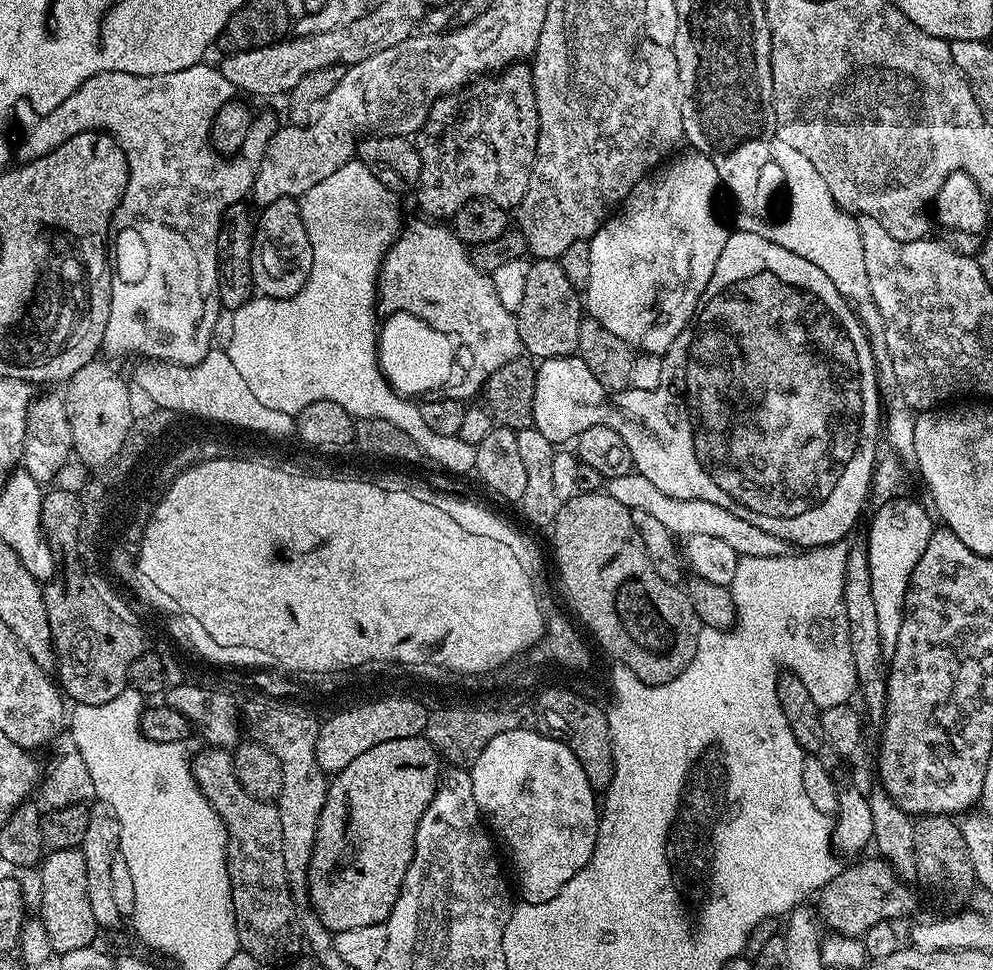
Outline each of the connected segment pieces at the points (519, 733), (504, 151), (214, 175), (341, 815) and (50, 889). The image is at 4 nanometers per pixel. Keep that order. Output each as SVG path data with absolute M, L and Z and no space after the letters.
M521 726L510 730L506 734L498 734L498 738L494 738L494 742L490 742L490 746L486 746L486 750L482 750L482 754L478 754L478 762L474 762L470 769L472 774L472 789L474 790L474 802L480 807L487 827L491 829L493 833L500 832L501 838L504 839L505 846L508 847L508 856L512 859L513 870L516 871L514 884L515 887L516 884L520 887L519 899L525 904L545 904L546 902L550 902L550 898L557 896L562 890L562 886L566 886L566 882L570 882L570 878L574 878L574 874L578 874L578 870L582 870L588 865L590 858L594 854L596 829L598 827L598 796L586 778L586 770L582 770L578 758L574 758L574 754L561 740L556 740L543 731L540 732L531 732L527 726Z
M524 62L510 64L495 74L485 74L465 84L457 92L439 96L414 140L420 156L420 183L416 185L414 195L424 211L421 213L428 218L452 218L471 200L489 200L505 210L519 209L530 186L530 174L536 161L539 125L532 70Z
M201 62L190 66L186 70L178 70L174 74L158 74L157 76L139 76L138 74L126 74L125 72L103 72L94 74L62 102L50 114L40 116L37 124L29 130L18 144L18 156L21 161L42 158L42 154L50 154L62 142L74 138L74 134L83 132L107 132L118 142L120 149L128 159L128 185L124 196L116 208L114 217L114 228L120 233L114 236L114 279L112 282L112 301L110 302L110 322L106 322L106 334L104 335L103 351L109 352L112 356L148 356L152 362L167 362L170 364L197 364L206 358L208 352L213 351L212 335L216 332L216 323L220 320L222 309L220 306L220 263L218 262L218 230L224 217L224 211L230 206L241 203L252 191L252 183L256 177L256 170L253 161L243 160L243 155L237 154L231 158L225 158L217 152L210 143L212 130L212 119L214 114L222 105L233 99L234 89L230 82L220 72L219 67L208 65L208 62Z
M424 736L394 738L394 742L381 742L379 746L366 750L366 754L358 754L350 766L331 777L308 867L308 902L311 911L328 927L329 932L335 934L342 930L354 930L354 926L374 926L387 921L412 864L420 819L442 783L440 764L440 753Z
M53 848L41 859L38 865L40 871L40 912L38 912L38 919L46 926L46 934L52 943L53 953L59 954L61 952L69 952L70 950L78 950L79 948L89 947L93 943L92 940L98 933L98 925L94 922L94 910L90 910L90 903L87 897L86 890L86 858L83 857L80 848Z

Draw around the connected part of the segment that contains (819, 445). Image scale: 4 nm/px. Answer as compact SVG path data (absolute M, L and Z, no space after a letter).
M729 231L726 246L722 246L722 254L718 254L714 274L702 294L692 320L684 327L682 334L674 338L668 351L663 353L663 358L662 382L654 390L638 390L629 386L622 392L611 393L604 398L608 400L601 404L602 389L598 378L590 374L586 362L579 355L539 361L534 386L534 427L546 434L546 438L554 446L560 446L563 445L560 444L563 440L571 441L590 430L590 426L610 426L618 430L618 434L622 434L622 442L626 442L626 450L630 450L633 469L654 482L654 486L658 486L662 494L670 494L670 498L702 498L706 502L714 502L730 514L744 518L746 522L766 530L768 534L777 535L797 549L836 544L855 526L864 503L869 503L872 474L878 463L876 443L882 440L882 388L878 383L877 365L868 334L850 303L842 294L838 294L838 286L834 286L834 282L830 282L830 278L826 278L826 274L822 274L822 270L818 270L814 262L806 262L806 258L798 258L798 254L786 250L784 246L778 246L770 238L766 238L763 231Z

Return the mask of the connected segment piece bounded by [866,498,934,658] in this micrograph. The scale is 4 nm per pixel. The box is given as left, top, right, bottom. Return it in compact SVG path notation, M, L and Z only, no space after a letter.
M897 498L879 505L875 509L876 517L868 528L868 565L870 566L870 584L874 586L874 607L878 613L878 638L882 642L885 657L891 658L894 646L898 646L898 630L902 630L904 621L904 595L910 582L910 574L914 566L918 566L918 558L922 558L922 550L926 550L926 542L930 542L930 534L934 527L933 517L928 516L923 503L916 504L909 498Z

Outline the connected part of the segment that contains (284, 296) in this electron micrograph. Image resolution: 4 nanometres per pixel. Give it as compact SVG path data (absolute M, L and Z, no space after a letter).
M293 197L278 198L263 205L261 216L256 220L256 237L252 239L252 282L255 291L269 300L288 300L302 290L312 269L312 243L302 226L299 203Z

